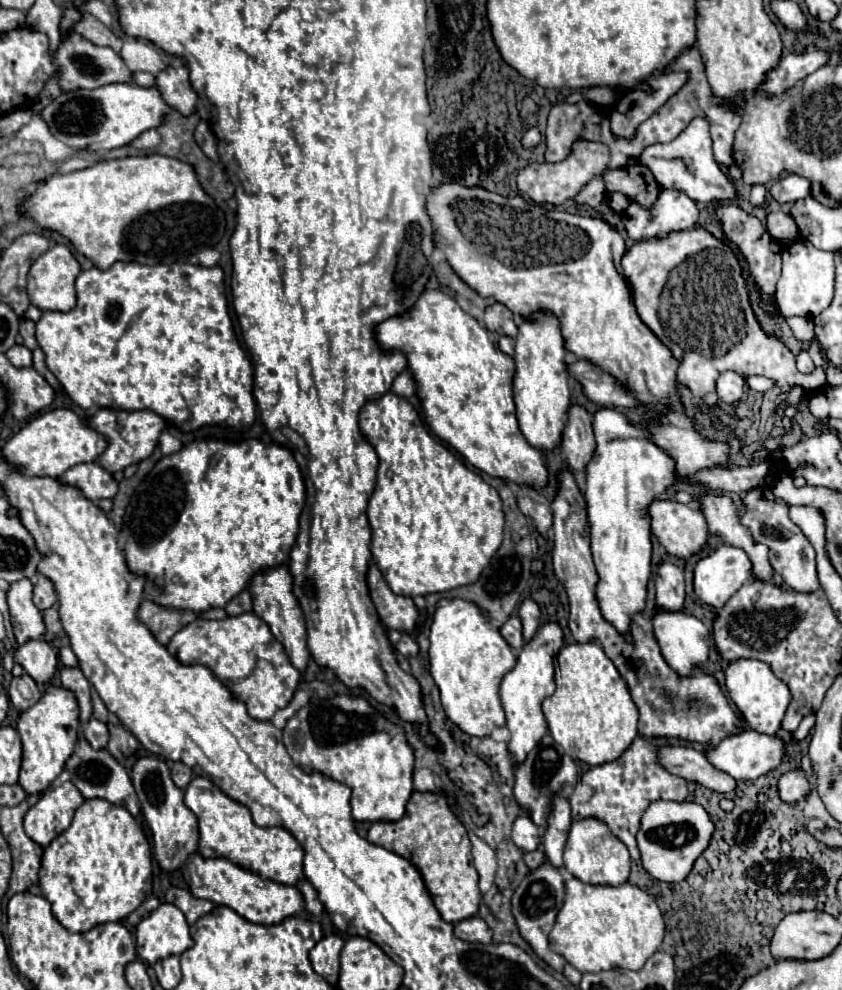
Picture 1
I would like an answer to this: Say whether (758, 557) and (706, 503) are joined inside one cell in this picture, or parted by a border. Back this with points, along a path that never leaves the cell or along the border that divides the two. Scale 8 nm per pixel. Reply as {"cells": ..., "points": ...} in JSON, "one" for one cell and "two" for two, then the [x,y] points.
{"cells":"one","points":[[748,548],[732,536]]}

